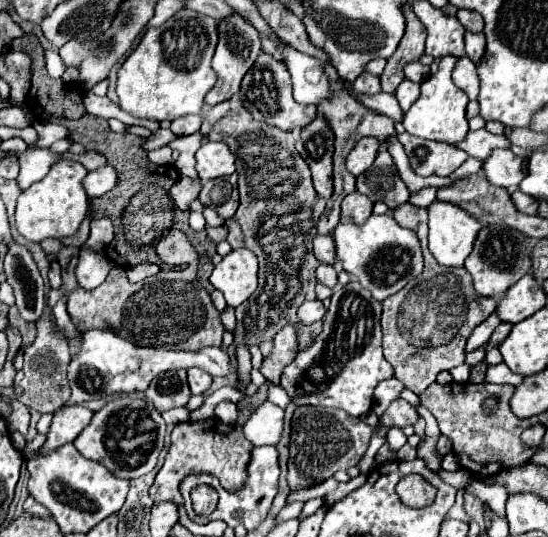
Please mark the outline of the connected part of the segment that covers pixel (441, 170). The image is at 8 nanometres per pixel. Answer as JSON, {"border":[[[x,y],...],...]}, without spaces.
{"border":[[[401,133],[397,135],[397,139],[405,147],[411,169],[423,177],[427,175],[449,177],[467,159],[465,151],[447,143],[419,139],[409,133]]]}

